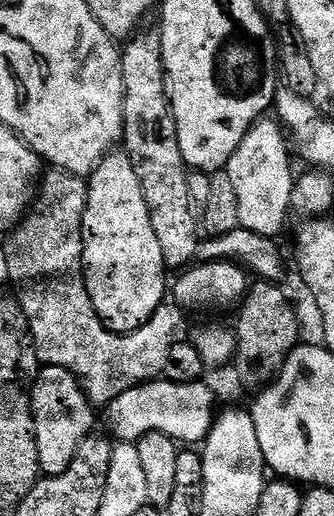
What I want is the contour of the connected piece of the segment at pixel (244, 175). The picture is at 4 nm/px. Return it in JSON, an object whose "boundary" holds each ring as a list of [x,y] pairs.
{"boundary":[[[263,117],[254,124],[244,141],[240,141],[236,153],[232,153],[224,170],[228,177],[232,177],[236,201],[240,201],[239,228],[262,236],[278,237],[286,227],[286,218],[291,218],[292,215],[290,198],[292,189],[296,186],[296,175],[294,179],[294,171],[290,168],[292,147],[287,132],[281,122],[271,119]]]}

